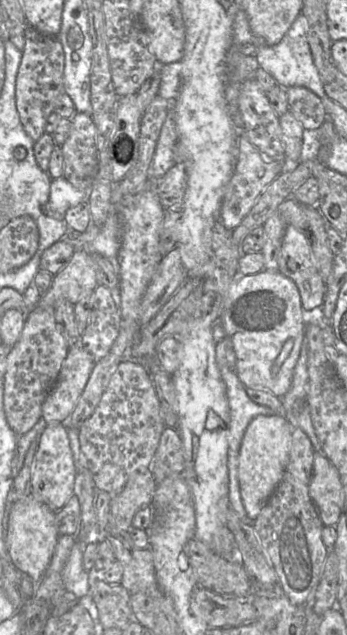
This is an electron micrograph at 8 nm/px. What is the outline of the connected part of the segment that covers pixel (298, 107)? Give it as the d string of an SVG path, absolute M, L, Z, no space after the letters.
M302 86L286 89L289 111L304 129L318 130L327 119L321 99L311 90Z

